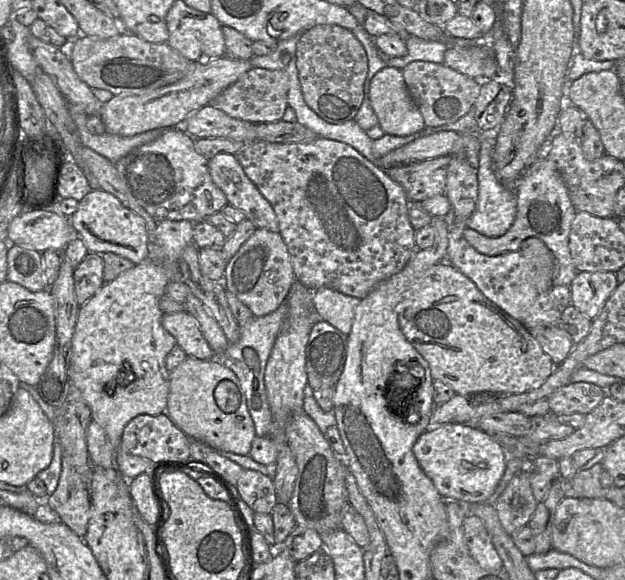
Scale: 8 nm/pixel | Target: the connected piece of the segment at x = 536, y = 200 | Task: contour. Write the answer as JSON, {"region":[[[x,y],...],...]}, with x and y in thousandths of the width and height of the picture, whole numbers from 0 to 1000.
{"region":[[[869,255],[864,257],[861,271],[848,283],[840,300],[829,314],[826,321],[826,333],[827,333],[826,378],[818,393],[805,407],[779,409],[760,398],[758,395],[747,391],[742,397],[744,412],[755,426],[758,426],[770,438],[776,438],[779,441],[795,441],[830,431],[834,421],[845,410],[853,409],[861,410],[874,421],[874,424],[885,438],[886,447],[883,483],[885,493],[901,488],[910,488],[915,479],[918,483],[918,479],[923,474],[923,466],[915,448],[910,429],[910,403],[923,362],[920,360],[914,347],[907,322],[894,295],[891,293],[886,281],[878,272],[875,272],[875,262],[869,262]]]}

